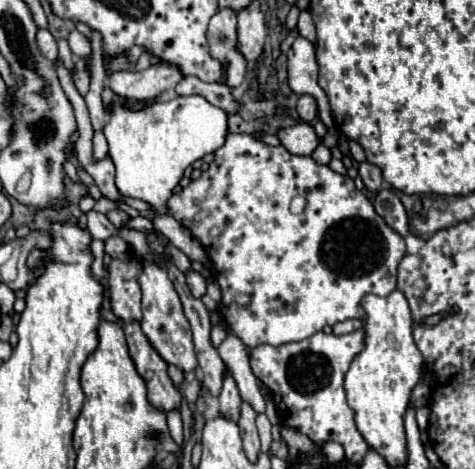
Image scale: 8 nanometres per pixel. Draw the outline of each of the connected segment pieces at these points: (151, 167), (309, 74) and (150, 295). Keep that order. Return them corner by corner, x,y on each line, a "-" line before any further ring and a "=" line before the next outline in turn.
188,95
188,97
174,97
170,101
154,101
142,109
130,109
122,103
112,103
108,121
104,125
104,135
108,139
110,157
116,167
116,187
124,197
134,197
140,201
146,201
150,209
156,215
168,215
168,199
174,193
174,187
182,179
186,167
190,167
194,161
202,159
206,153
214,153
218,147
222,147
222,141
226,139
226,113
212,103
208,103
200,95
=
300,35
288,49
288,85
296,95
312,95
318,101
318,111
324,125
334,125
328,97
318,85
318,63
314,55
314,45
=
142,261
142,263
144,263
144,271
138,277
138,283
142,287
142,313
144,313
144,317
140,321
142,331
146,333
146,337
154,345
154,349
158,349
160,357
166,363
172,363
182,371
194,371
198,367
198,361
196,361
196,353
194,353
190,325
184,315
180,297
174,289
172,281
168,279
166,267
160,267
158,263
150,263
150,261

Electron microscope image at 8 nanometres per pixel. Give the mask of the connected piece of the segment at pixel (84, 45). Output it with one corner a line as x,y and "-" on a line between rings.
78,31
70,33
68,43
70,43
70,49
76,57
90,57
90,43
82,33
78,33

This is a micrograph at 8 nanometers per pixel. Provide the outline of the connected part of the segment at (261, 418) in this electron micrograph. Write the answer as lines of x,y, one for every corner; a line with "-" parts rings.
258,413
256,415
256,427
258,427
258,433
260,433
260,441
262,441
262,451
268,451
270,443
272,443
272,435
270,435
270,421
264,413

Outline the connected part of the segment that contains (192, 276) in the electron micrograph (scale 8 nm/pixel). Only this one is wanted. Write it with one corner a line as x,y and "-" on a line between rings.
190,269
190,271
184,273
184,277
186,277
186,285
188,285
188,289
192,291
194,297
202,297
206,293
206,279
200,273

